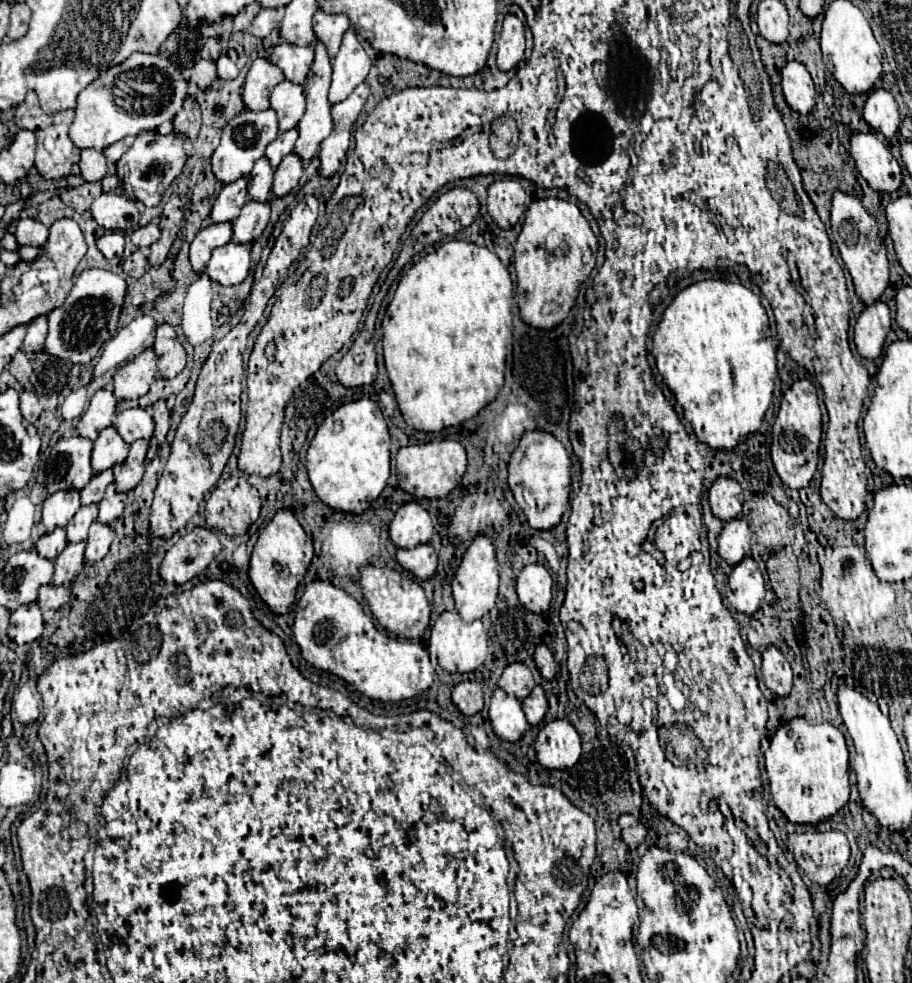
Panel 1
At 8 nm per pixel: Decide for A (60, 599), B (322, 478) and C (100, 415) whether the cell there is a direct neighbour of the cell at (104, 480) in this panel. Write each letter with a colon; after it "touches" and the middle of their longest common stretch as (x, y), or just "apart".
A: apart
B: apart
C: apart

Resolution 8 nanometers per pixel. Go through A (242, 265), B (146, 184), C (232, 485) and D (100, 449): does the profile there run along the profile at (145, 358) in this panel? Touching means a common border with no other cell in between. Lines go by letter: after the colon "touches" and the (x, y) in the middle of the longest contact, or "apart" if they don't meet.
A: apart
B: apart
C: apart
D: apart

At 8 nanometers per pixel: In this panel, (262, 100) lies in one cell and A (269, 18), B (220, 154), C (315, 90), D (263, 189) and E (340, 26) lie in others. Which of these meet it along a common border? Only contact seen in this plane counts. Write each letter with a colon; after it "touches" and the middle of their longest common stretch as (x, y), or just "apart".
A: apart
B: touches (256, 110)
C: apart
D: apart
E: apart

